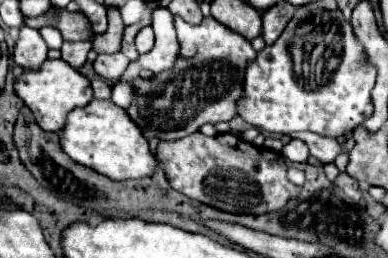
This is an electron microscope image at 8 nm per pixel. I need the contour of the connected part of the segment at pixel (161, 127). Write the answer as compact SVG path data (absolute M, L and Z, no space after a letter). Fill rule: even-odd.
M175 17L175 29L181 53L171 73L163 71L151 75L151 79L137 79L133 83L135 97L125 109L145 139L173 141L199 131L205 123L231 121L237 115L245 69L257 57L249 41L237 37L213 17L205 17L199 25L189 25Z

